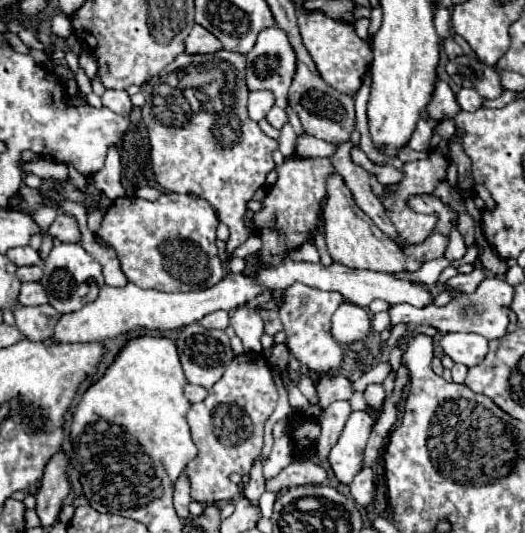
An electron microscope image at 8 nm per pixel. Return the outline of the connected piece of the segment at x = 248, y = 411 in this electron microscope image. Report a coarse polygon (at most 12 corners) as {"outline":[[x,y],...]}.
{"outline":[[241,354],[191,404],[191,498],[231,500],[277,406],[271,366]]}

